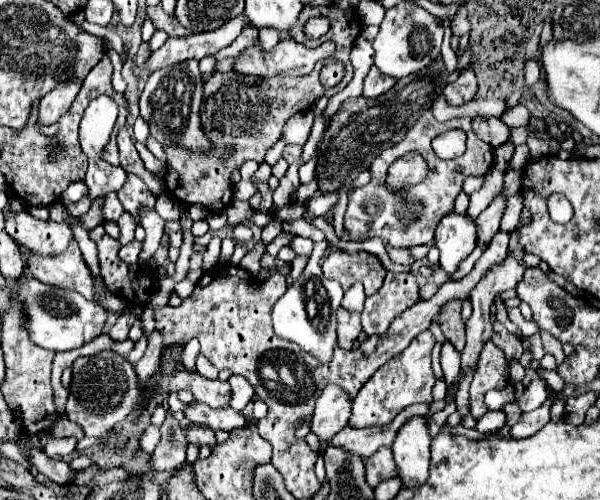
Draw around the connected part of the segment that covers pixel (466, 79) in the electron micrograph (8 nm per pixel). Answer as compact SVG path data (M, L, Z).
M467 66L455 82L451 82L443 88L441 96L447 100L449 106L463 106L469 100L473 100L475 92L477 92L477 78L475 78L475 72L471 70L471 66Z

